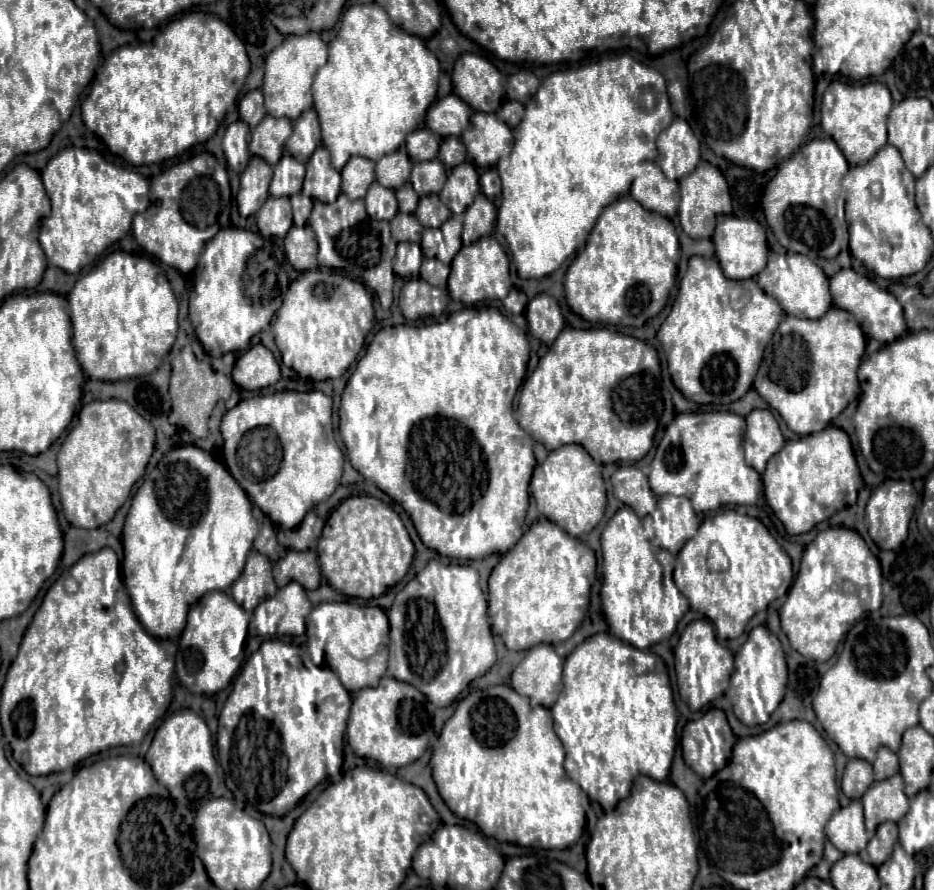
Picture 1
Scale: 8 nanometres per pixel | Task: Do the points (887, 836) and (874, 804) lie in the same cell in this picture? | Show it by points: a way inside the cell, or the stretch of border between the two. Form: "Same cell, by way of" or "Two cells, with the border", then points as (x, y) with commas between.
Two cells, with the border (869, 838), (872, 838), (875, 835), (876, 829), (882, 823), (887, 823), (888, 821), (897, 822)

